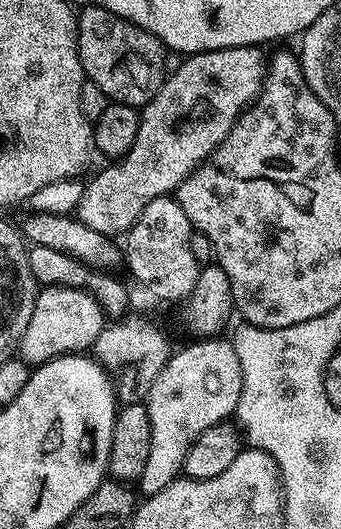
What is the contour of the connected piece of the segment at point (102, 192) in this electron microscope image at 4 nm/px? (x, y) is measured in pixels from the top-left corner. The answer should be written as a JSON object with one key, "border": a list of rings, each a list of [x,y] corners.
{"border":[[[259,46],[254,47],[227,47],[221,51],[199,51],[197,55],[189,55],[183,60],[181,68],[177,72],[169,74],[165,78],[163,85],[158,89],[158,93],[150,100],[146,106],[140,111],[140,124],[138,125],[138,137],[134,137],[134,145],[129,149],[127,155],[123,156],[122,161],[116,161],[113,167],[108,167],[105,171],[100,171],[92,180],[86,183],[84,192],[81,195],[81,199],[78,201],[74,210],[75,218],[79,219],[81,223],[85,223],[90,229],[94,229],[98,233],[103,235],[110,235],[113,237],[123,236],[131,227],[136,224],[136,218],[142,213],[142,209],[146,209],[146,205],[150,205],[150,201],[154,201],[158,197],[168,195],[175,192],[179,187],[182,180],[187,177],[188,172],[193,167],[197,166],[201,161],[207,160],[215,151],[217,145],[220,144],[228,135],[233,124],[236,123],[237,116],[253,102],[256,95],[259,94],[262,86],[262,72],[265,70],[266,61],[264,56],[262,57],[261,48]]]}

